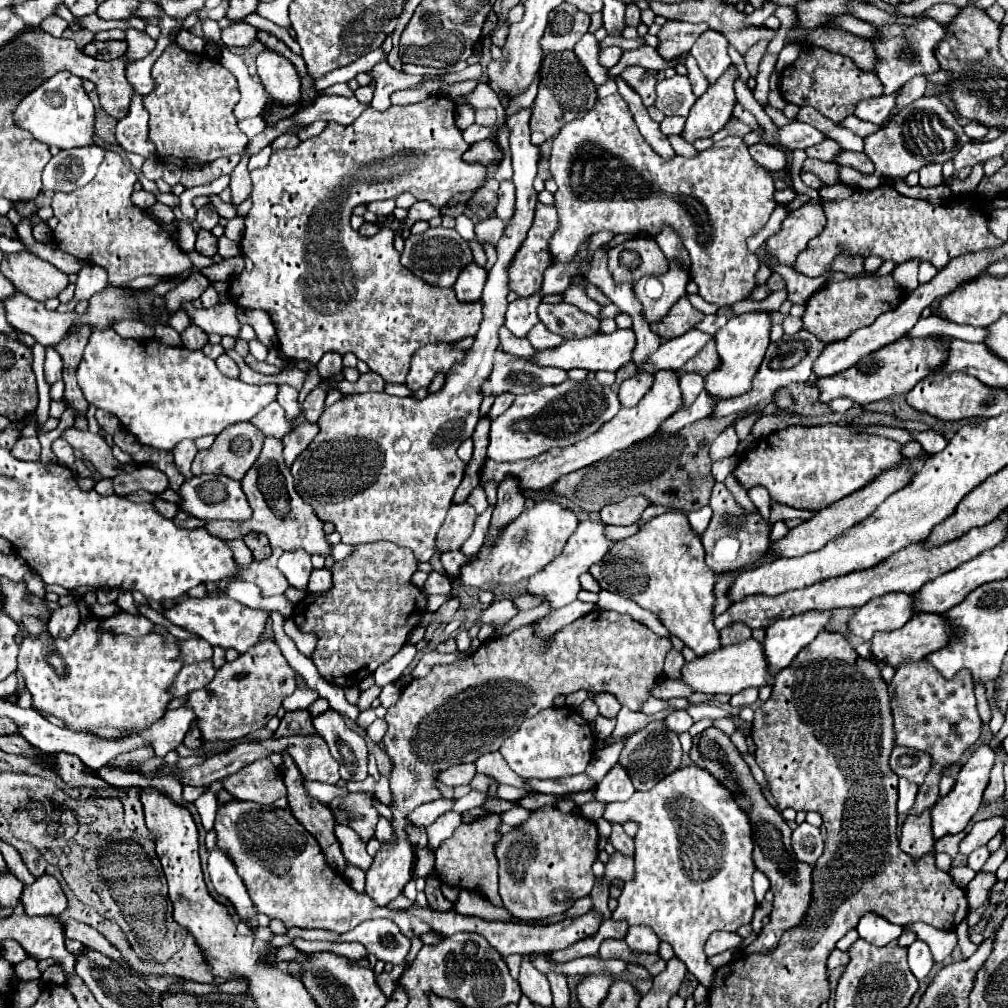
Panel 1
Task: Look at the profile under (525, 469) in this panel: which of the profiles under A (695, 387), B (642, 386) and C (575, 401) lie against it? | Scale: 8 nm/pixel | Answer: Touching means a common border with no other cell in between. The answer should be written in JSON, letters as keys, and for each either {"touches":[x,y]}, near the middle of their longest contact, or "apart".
{"A":{"touches":[680,391]},"B":{"touches":[643,396]},"C":{"touches":[555,447]}}

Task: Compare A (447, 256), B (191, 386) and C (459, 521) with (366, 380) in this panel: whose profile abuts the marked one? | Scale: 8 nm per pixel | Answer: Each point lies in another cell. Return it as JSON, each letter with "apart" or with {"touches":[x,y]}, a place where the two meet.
{"A":"apart","B":"apart","C":"apart"}

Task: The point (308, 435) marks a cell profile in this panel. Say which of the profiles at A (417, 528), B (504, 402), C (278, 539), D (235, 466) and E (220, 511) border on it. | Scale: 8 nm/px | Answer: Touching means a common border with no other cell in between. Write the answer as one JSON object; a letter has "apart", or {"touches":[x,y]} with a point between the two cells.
{"A":{"touches":[309,444]},"B":"apart","C":{"touches":[283,454]},"D":"apart","E":"apart"}

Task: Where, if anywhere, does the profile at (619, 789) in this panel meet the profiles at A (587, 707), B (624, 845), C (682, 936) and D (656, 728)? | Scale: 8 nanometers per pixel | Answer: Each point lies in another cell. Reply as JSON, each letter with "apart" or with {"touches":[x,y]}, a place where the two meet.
{"A":"apart","B":"apart","C":{"touches":[621,801]},"D":{"touches":[627,775]}}

